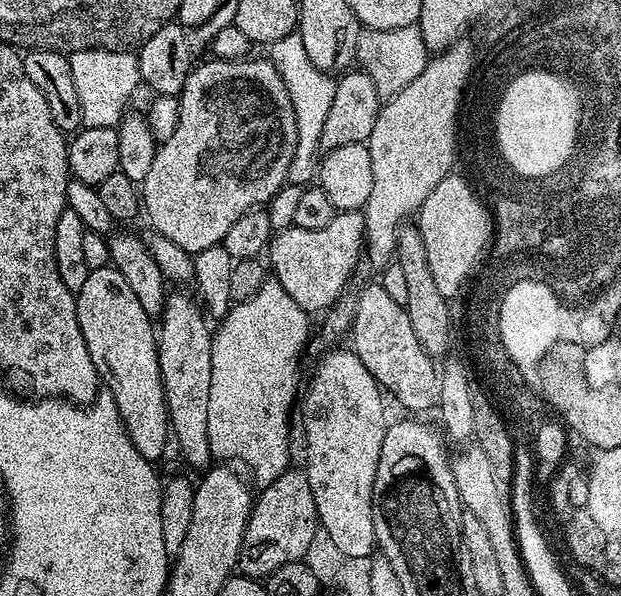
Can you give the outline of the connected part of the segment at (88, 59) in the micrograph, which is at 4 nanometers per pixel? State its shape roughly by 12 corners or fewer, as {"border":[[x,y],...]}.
{"border":[[133,52],[69,56],[82,125],[116,127],[140,70]]}

